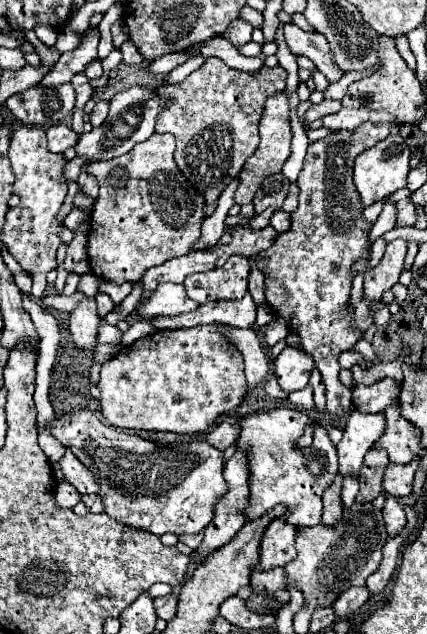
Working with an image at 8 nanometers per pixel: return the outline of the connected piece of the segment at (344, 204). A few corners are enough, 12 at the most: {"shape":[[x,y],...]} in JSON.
{"shape":[[392,123],[310,143],[290,229],[252,257],[300,335],[334,419],[352,411],[338,355],[368,255],[352,167]]}

